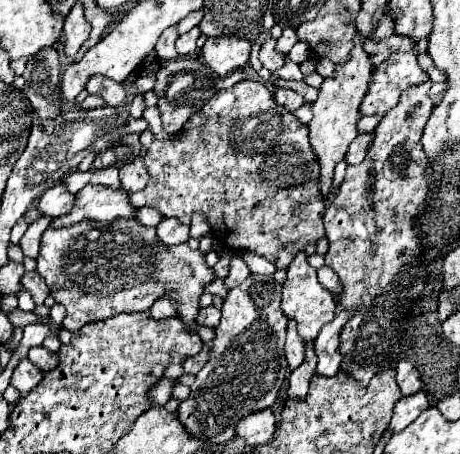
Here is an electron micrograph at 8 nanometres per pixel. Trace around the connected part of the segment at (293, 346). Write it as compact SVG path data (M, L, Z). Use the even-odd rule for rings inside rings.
M288 322L288 336L286 336L286 358L290 364L290 370L296 370L304 362L304 342L298 336L296 322Z

